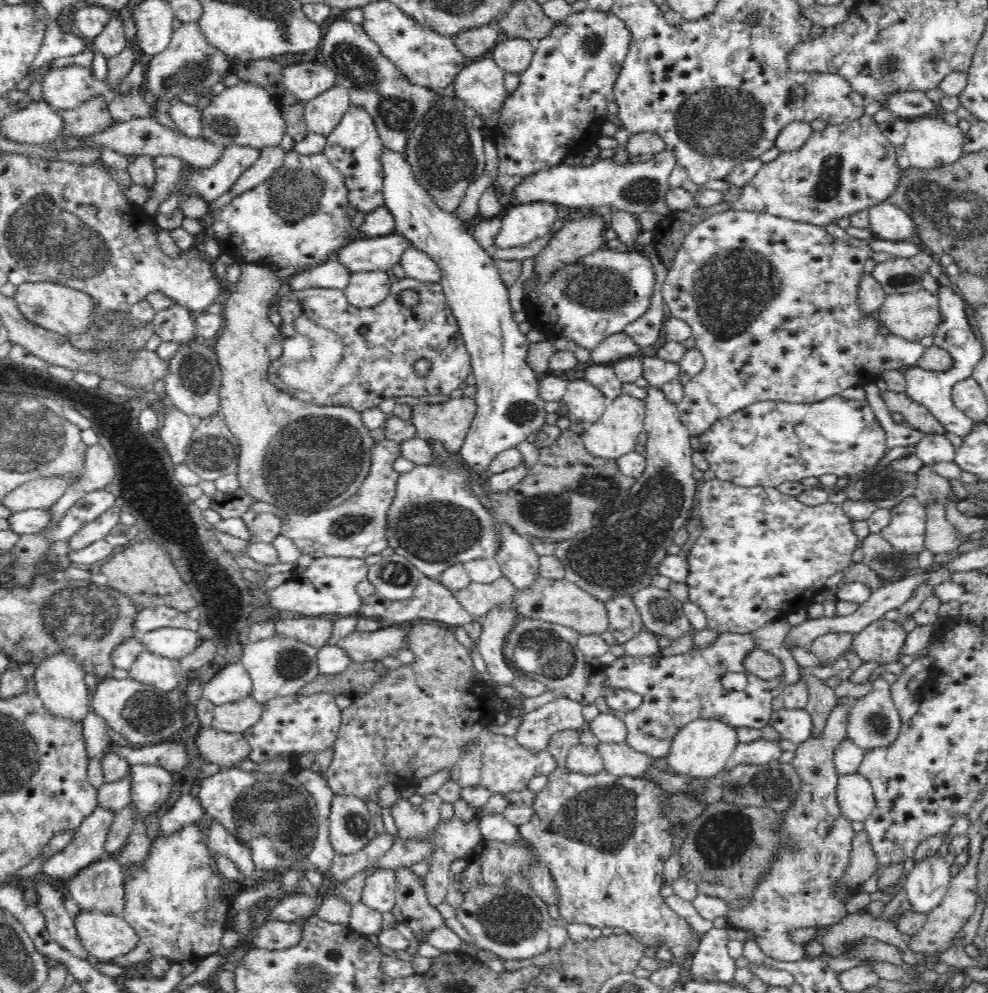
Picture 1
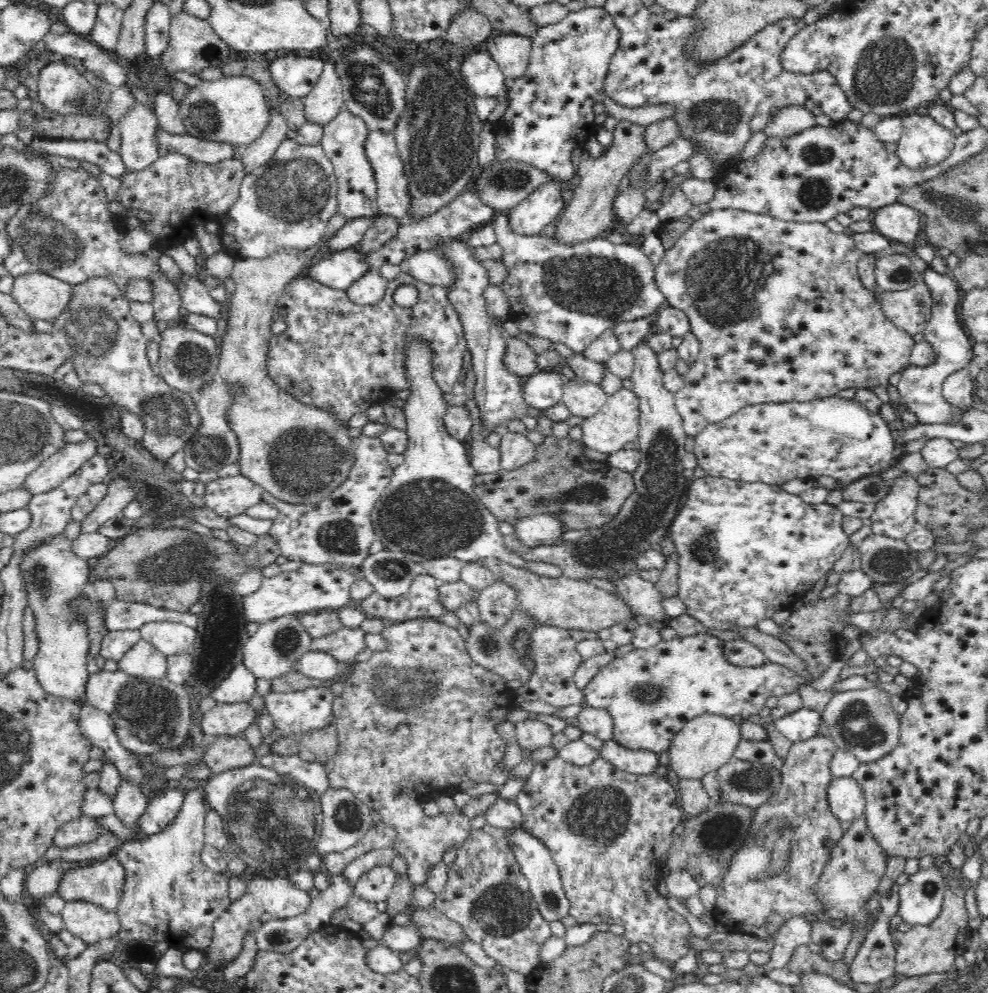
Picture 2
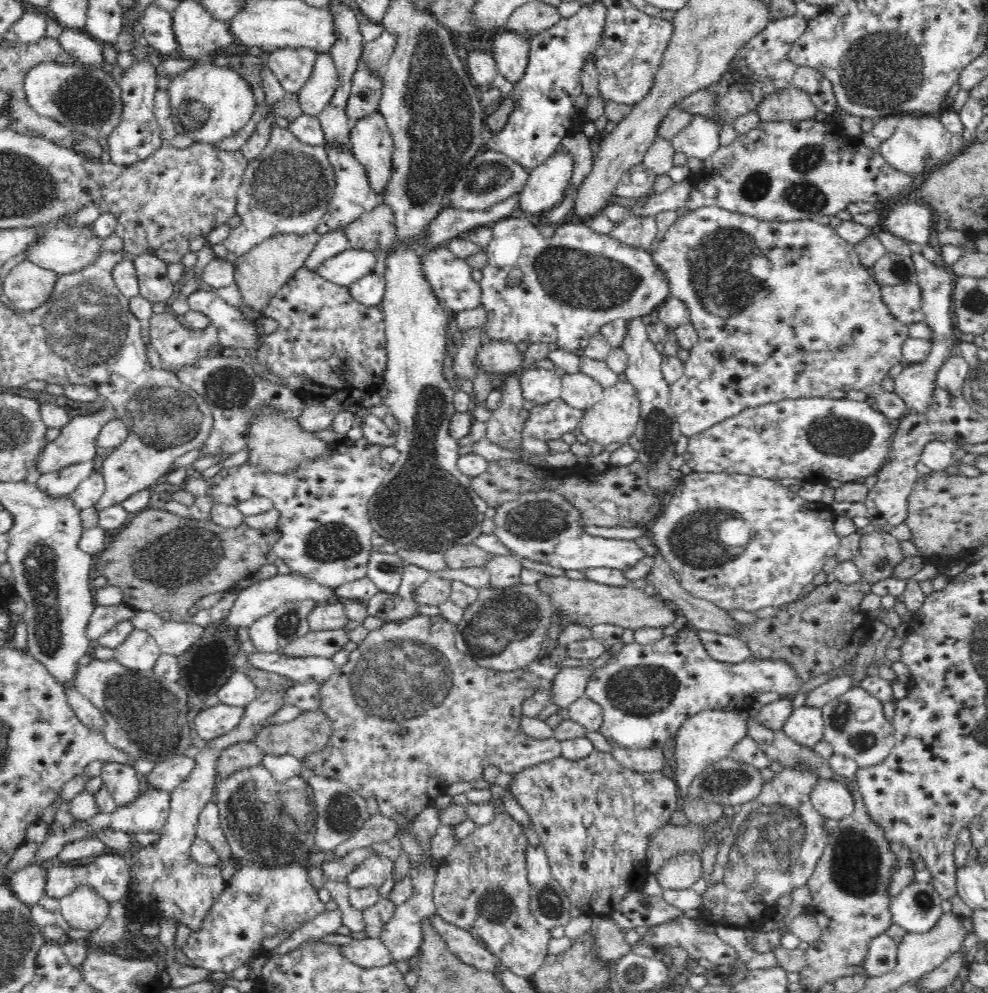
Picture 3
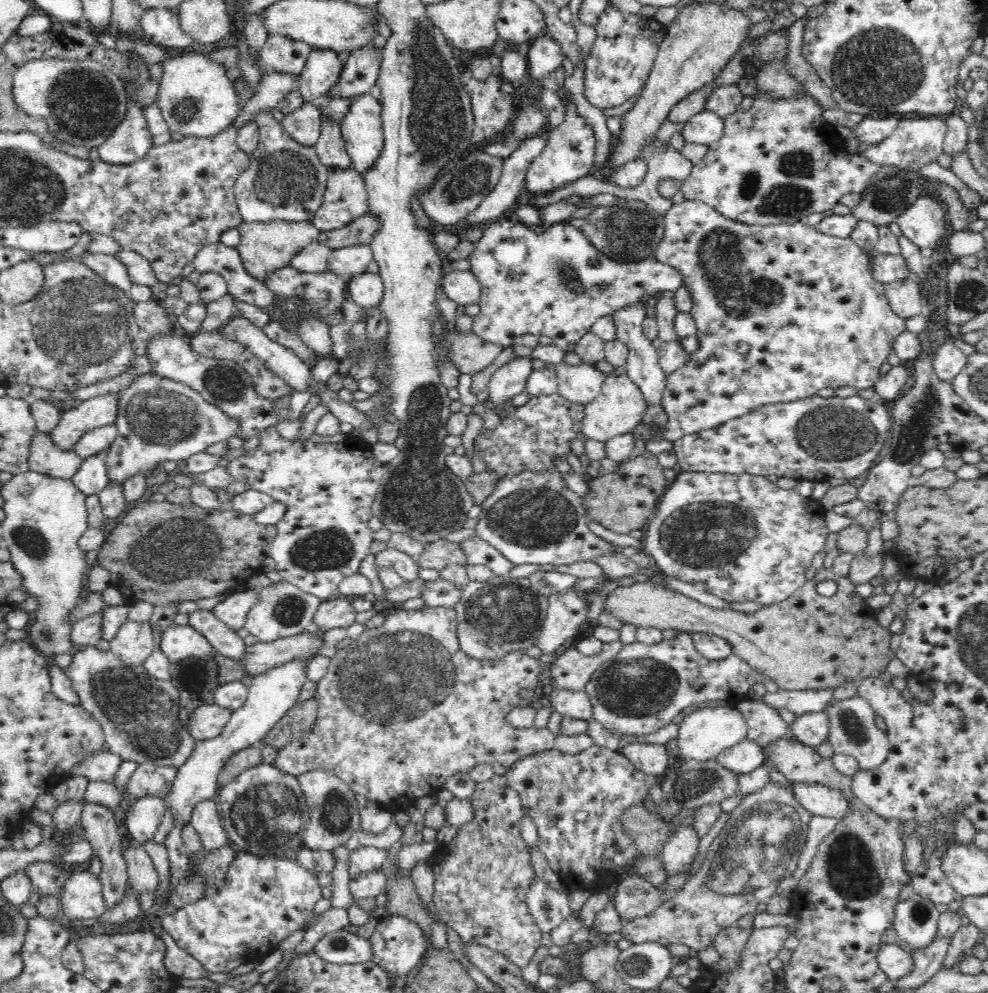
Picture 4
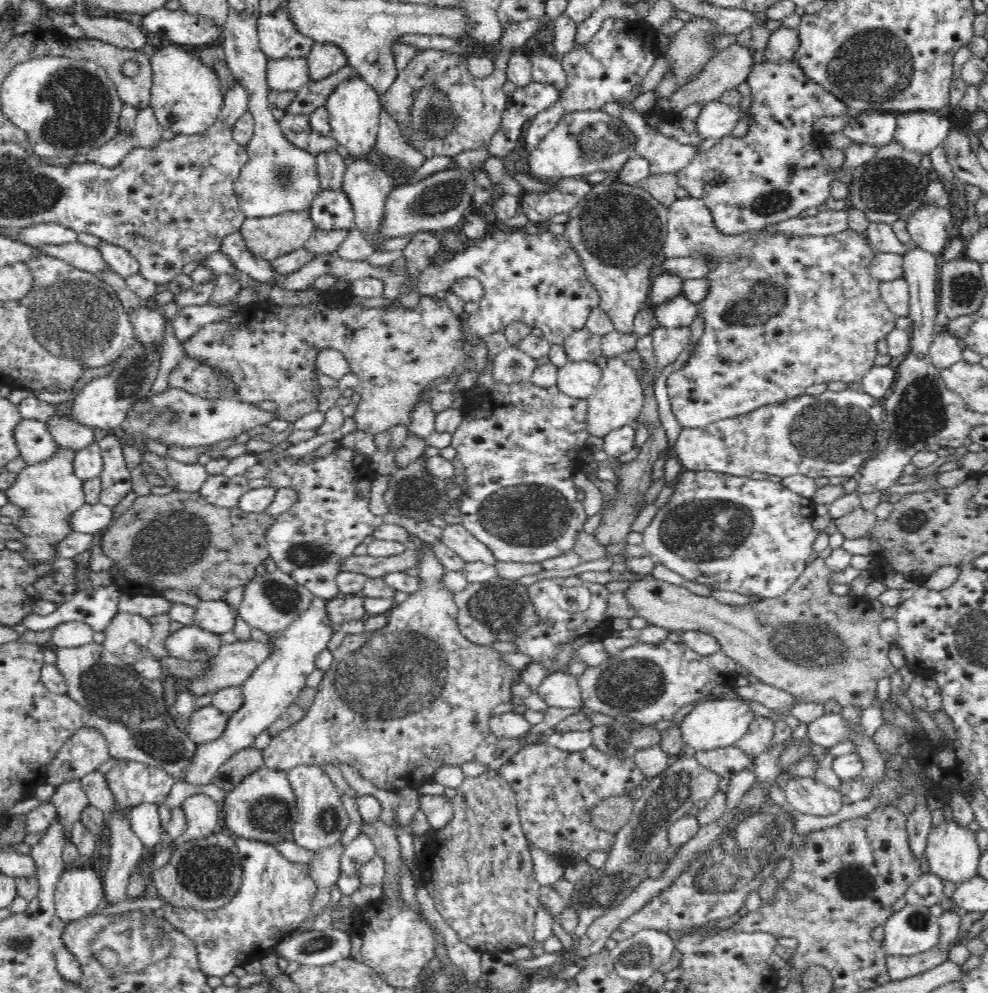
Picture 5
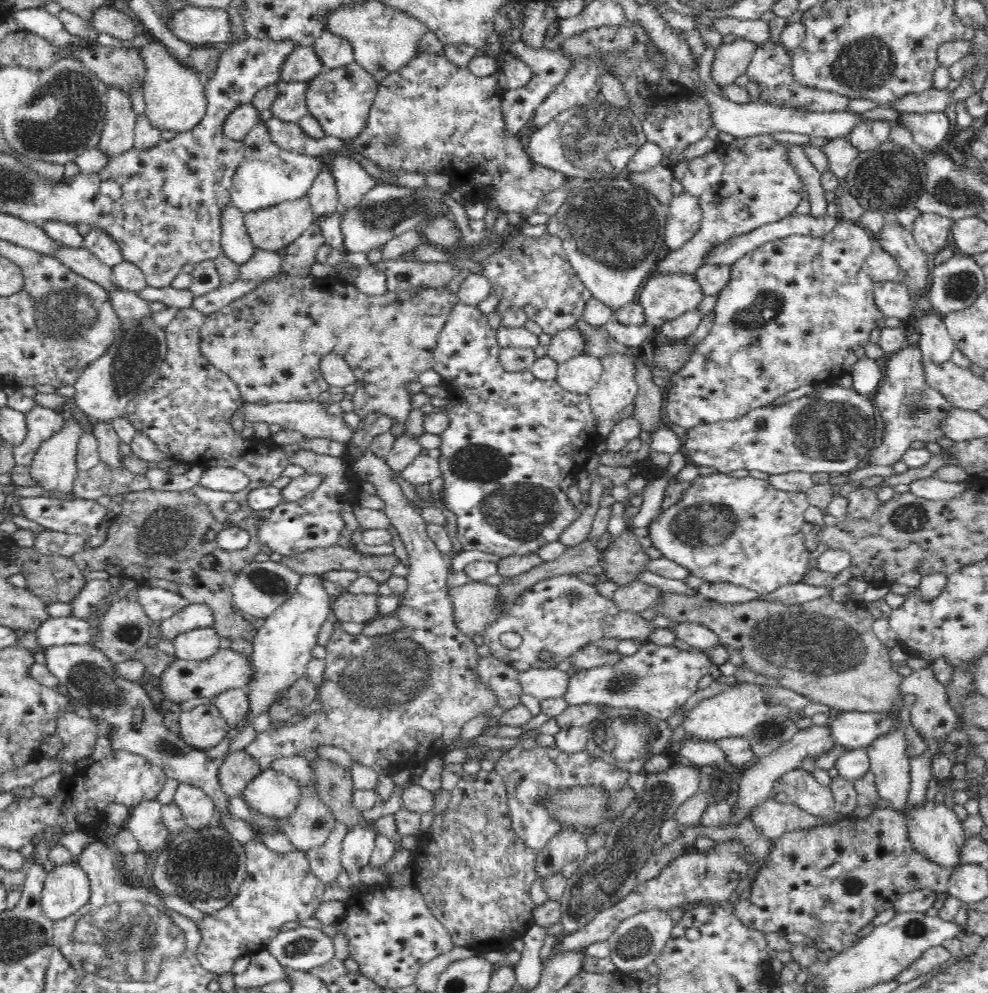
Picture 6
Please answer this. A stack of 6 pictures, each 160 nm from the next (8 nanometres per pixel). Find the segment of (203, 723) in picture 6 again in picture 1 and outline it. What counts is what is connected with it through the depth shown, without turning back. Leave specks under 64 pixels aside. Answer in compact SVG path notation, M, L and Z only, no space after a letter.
M250 695L233 703L216 706L211 726L219 731L243 733L260 720L262 711L262 703Z

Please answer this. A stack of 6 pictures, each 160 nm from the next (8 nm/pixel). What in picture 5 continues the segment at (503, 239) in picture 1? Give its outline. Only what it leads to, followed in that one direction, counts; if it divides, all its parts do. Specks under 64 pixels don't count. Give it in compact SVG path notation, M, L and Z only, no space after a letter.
M598 110L574 111L566 114L558 122L558 125L550 134L543 138L542 142L529 154L529 172L537 180L547 178L584 178L585 175L605 170L611 176L613 172L619 172L623 164L632 156L632 149L635 145L635 137L627 131L626 124L621 119L610 116L610 112Z

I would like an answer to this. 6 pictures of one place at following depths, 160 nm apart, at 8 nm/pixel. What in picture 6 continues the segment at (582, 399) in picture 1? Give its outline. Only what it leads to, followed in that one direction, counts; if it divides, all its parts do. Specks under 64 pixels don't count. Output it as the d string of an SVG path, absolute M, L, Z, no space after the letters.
M585 353L560 364L556 379L568 392L587 394L590 388L598 384L602 372L601 359Z

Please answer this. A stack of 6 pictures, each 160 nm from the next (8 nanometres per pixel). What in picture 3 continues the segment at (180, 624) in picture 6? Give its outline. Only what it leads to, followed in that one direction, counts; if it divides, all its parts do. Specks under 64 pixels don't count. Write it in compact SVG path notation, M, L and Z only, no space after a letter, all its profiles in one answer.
M291 572L289 574L277 574L268 579L257 580L248 588L240 591L234 607L230 610L227 617L228 622L239 628L250 626L256 620L271 614L275 609L293 601L312 600L316 604L329 603L336 598L335 588L326 587L300 573Z

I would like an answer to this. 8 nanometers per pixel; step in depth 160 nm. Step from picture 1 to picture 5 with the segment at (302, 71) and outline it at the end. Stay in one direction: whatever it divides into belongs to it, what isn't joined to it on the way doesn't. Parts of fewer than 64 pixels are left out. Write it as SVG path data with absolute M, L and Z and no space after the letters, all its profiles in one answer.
M282 2L281 6L276 8L274 13L260 16L257 21L257 34L260 49L268 60L307 58L315 44L315 41L312 41L310 37L302 35L298 29L296 29L296 25L292 23L292 19L290 19L290 15L288 15L285 2Z

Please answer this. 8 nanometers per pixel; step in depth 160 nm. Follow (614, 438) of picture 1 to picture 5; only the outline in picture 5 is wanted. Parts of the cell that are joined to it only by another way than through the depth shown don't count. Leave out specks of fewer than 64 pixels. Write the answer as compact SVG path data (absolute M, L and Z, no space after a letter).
M627 358L608 359L606 366L602 369L602 378L598 390L587 398L587 431L592 436L604 438L613 430L634 424L636 418L640 416L642 408L644 408L644 389L638 380L636 371L627 365Z

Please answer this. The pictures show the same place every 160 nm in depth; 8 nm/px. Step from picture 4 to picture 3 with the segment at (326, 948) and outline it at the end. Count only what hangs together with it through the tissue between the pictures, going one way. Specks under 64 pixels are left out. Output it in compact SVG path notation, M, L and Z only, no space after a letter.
M366 937L364 940L352 940L341 946L348 960L363 968L381 968L393 964L392 956L381 942L381 938Z

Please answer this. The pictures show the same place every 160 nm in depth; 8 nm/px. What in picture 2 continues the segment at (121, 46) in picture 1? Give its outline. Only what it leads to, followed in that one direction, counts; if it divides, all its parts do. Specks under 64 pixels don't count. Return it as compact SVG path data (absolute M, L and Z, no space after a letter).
M100 4L97 24L88 39L102 49L114 52L122 29L123 14L124 11L116 4Z

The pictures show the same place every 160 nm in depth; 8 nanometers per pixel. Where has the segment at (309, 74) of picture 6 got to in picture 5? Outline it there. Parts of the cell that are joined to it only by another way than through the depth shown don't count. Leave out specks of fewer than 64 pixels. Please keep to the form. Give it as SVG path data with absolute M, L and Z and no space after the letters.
M284 58L267 63L269 90L295 91L309 82L308 58Z

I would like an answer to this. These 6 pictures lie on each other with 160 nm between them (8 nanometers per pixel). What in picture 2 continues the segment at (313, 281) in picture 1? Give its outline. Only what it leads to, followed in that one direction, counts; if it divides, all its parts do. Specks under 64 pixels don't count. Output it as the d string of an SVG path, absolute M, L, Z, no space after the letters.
M350 248L319 257L305 275L330 288L346 290L366 272L370 272L370 267L366 265L362 253L357 248Z

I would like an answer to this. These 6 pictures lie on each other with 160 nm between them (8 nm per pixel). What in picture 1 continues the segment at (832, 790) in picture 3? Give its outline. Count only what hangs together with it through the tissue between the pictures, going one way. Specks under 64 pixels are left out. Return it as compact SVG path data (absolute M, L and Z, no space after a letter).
M858 773L839 775L836 796L838 806L849 821L865 822L874 810L874 791L868 779Z

